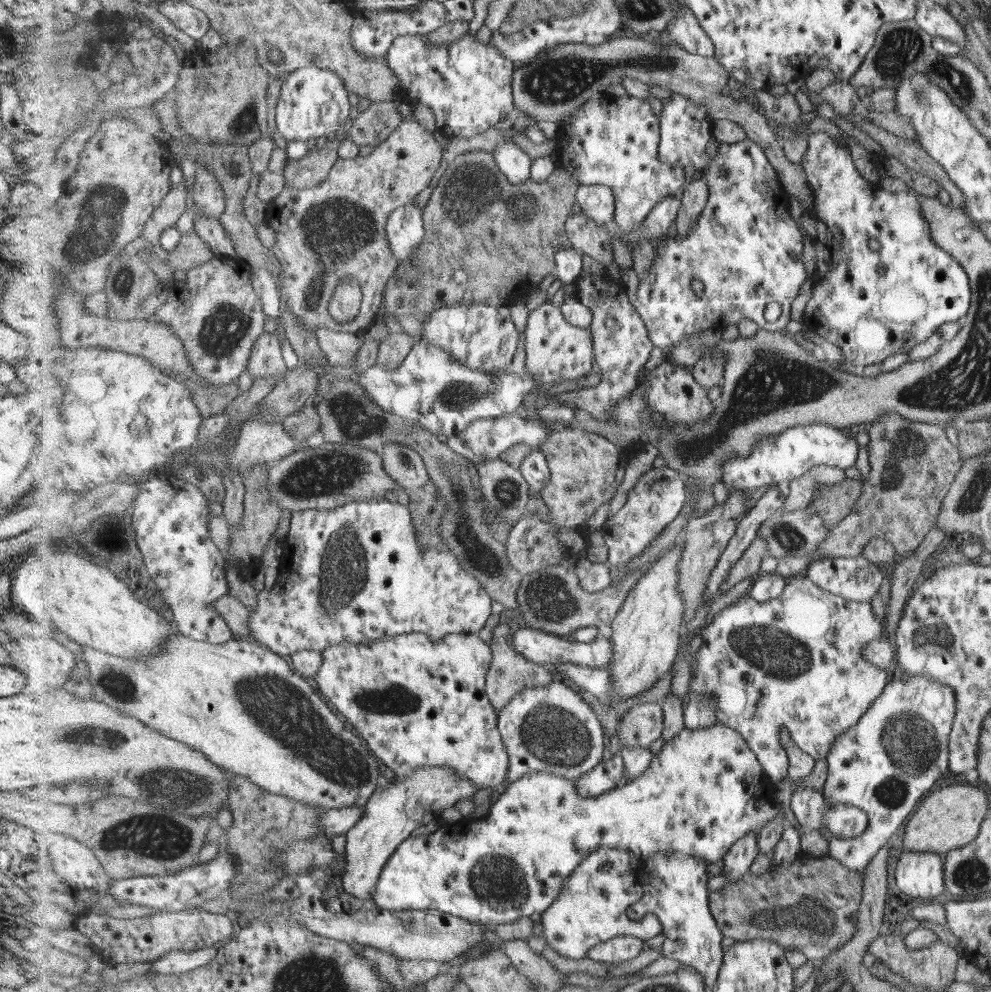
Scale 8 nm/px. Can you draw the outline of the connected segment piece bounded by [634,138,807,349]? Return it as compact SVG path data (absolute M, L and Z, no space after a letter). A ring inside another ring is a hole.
M716 139L716 154L711 157L711 162L705 171L704 180L709 186L709 198L707 198L707 206L703 210L701 216L699 216L699 222L697 226L693 228L693 232L689 236L679 236L674 238L665 238L658 245L655 245L655 253L657 258L653 262L650 270L647 270L647 274L643 275L642 281L639 282L639 290L637 290L637 296L635 296L635 307L637 311L642 315L647 330L649 331L651 340L655 348L667 348L673 347L679 341L691 337L698 336L701 332L710 333L711 330L723 331L730 323L738 323L745 318L755 321L761 329L767 329L769 331L777 332L783 331L787 324L791 322L791 304L793 300L799 296L799 290L801 286L807 282L807 268L805 268L805 262L803 262L803 250L805 250L805 242L803 242L803 232L799 228L799 224L793 218L779 218L779 206L781 204L787 204L787 198L783 200L784 186L781 186L780 176L777 176L777 170L771 165L770 159L765 156L763 148L752 139L748 139L737 144L726 144L726 142L719 142ZM721 168L727 169L727 174L723 176L721 174ZM692 278L698 278L704 285L704 289L701 292L701 296L693 290L691 282ZM769 302L777 302L781 308L782 313L780 317L774 322L767 322L765 320L765 308Z

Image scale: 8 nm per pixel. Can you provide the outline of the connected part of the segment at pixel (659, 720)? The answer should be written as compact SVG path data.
M637 703L622 716L616 738L624 747L648 747L662 738L664 730L664 703Z

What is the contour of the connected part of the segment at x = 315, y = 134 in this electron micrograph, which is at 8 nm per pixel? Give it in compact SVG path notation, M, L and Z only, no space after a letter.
M316 66L294 70L282 83L275 106L276 131L288 143L289 140L304 142L311 138L321 138L345 129L351 114L349 91L342 76L333 70Z

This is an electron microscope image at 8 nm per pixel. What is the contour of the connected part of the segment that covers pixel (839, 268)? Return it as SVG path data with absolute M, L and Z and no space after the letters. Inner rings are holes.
M818 131L809 137L807 152L805 152L802 158L801 164L807 172L811 189L815 193L815 209L810 215L816 220L817 226L817 237L813 241L816 254L812 254L817 259L813 297L803 316L803 322L807 330L823 336L827 341L841 349L845 362L866 367L872 364L879 364L885 358L894 355L906 357L909 349L927 340L927 337L930 337L935 332L935 329L939 328L939 325L953 322L959 320L961 316L966 316L967 309L970 306L970 285L969 278L966 275L966 271L962 269L962 266L930 240L929 226L927 226L927 222L921 216L919 202L917 201L917 194L921 193L919 183L911 182L910 192L897 194L884 192L878 185L878 182L868 182L859 174L859 170L853 164L853 158L851 158L851 152L848 149L850 148L841 147L838 141L835 138L831 138L827 132ZM871 240L879 242L879 250L871 248ZM879 264L885 267L883 274L879 274Z

